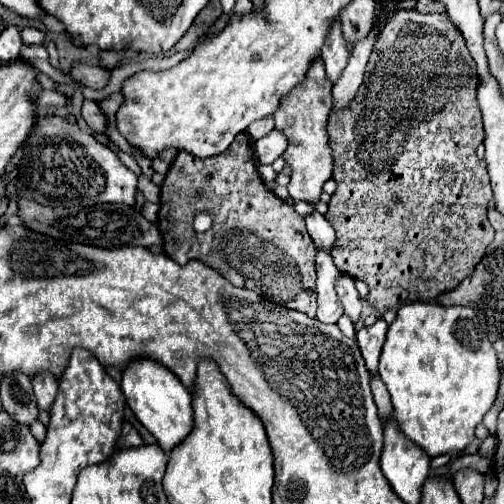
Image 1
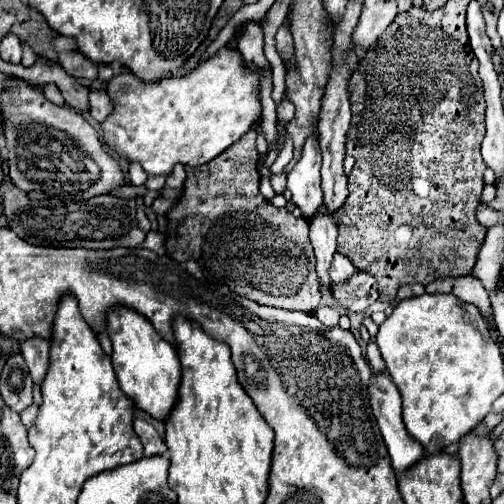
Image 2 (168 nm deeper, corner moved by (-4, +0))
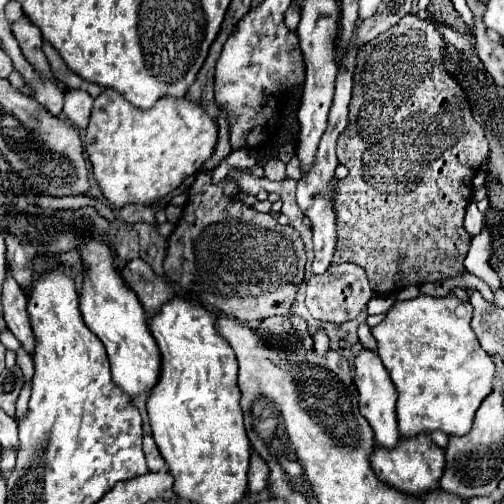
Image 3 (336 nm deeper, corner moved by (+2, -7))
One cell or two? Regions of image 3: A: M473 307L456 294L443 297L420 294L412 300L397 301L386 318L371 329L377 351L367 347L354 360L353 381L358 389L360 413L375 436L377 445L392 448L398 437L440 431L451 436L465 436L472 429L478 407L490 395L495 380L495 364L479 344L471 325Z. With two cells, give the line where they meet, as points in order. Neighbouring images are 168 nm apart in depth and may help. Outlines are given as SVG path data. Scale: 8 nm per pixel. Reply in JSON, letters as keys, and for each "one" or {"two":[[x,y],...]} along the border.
{"A":{"two":[[377,351],[377,356],[396,390],[394,410],[397,430],[401,435]]}}

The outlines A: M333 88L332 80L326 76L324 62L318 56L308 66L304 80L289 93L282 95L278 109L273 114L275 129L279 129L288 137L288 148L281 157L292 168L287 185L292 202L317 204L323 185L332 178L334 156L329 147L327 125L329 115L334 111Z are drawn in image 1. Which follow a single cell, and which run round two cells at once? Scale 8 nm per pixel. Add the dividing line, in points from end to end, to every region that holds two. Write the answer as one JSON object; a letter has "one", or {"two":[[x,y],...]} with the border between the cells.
{"A":"one"}

